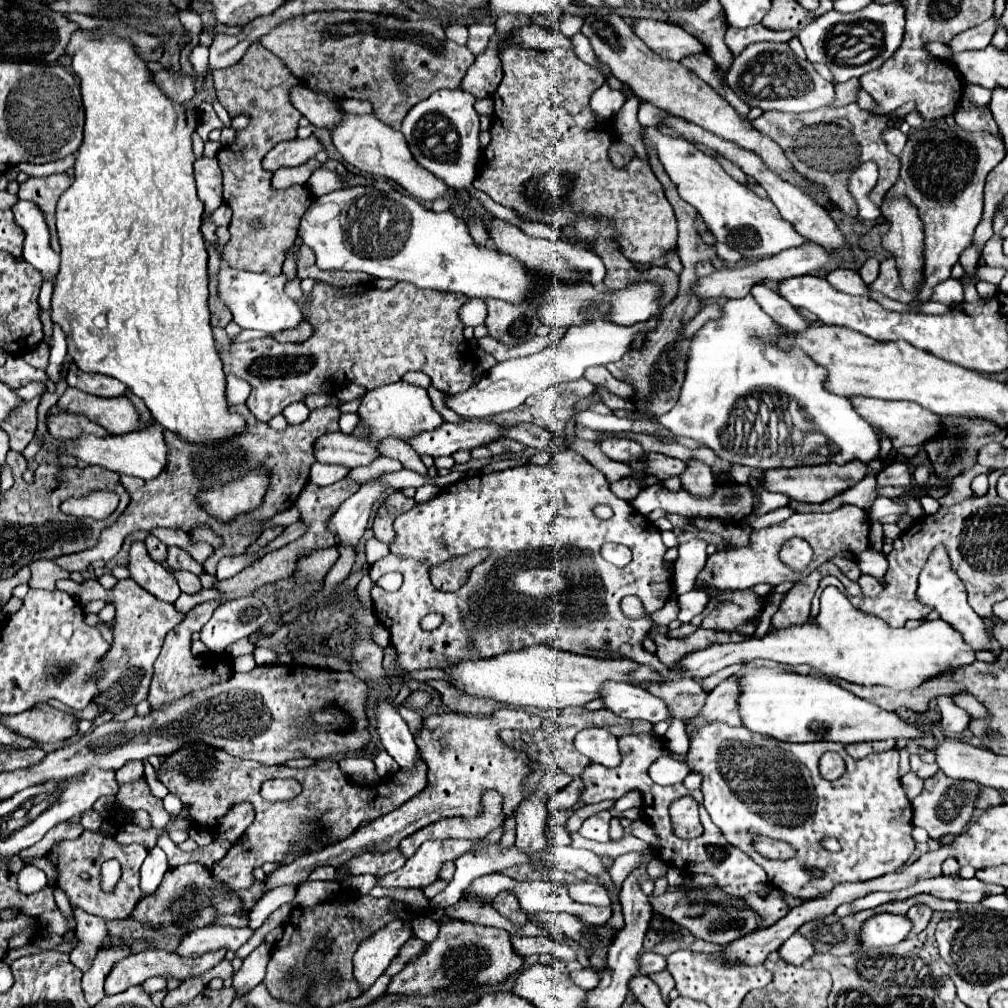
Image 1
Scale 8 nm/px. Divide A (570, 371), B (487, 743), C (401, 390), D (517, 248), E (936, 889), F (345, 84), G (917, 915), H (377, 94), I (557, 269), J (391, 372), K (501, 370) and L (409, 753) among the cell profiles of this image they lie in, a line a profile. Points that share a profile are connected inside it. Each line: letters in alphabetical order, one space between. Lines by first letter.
A K
B
C
D I
E
F H
G
J
L

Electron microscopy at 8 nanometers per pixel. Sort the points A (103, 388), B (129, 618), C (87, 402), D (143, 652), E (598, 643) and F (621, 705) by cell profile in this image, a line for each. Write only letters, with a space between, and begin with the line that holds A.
A
B D
C
E
F

